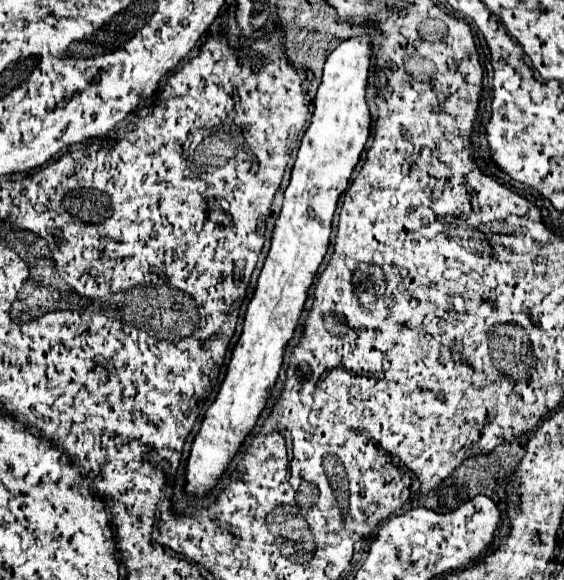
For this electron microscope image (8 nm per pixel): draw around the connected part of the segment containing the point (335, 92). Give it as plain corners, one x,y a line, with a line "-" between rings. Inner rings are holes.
365,34
341,42
325,62
323,80
315,96
315,112
307,132
303,134
297,160
293,164
291,182
285,190
283,208
273,230
271,250
245,314
243,334
233,348
233,356
219,394
209,406
201,430
193,440
185,472
185,492
189,496
201,498
217,484
217,478
221,478
227,464
237,454
241,442
255,426
269,398
269,390
279,376
285,344
291,340
297,328
303,304
307,300
307,290
329,246
331,220
337,200
347,188
349,176
357,166
359,154
369,138
371,116
365,102
367,74
371,64
369,56
371,42

